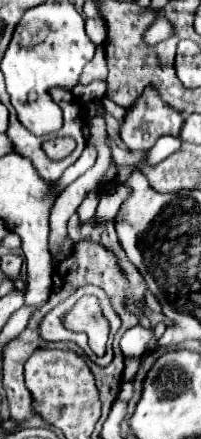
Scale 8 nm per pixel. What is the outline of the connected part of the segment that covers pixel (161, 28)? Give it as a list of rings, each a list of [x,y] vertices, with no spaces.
[[[163,18],[155,20],[145,34],[145,44],[153,46],[153,44],[159,44],[161,40],[167,40],[171,36],[171,30],[173,30],[173,26],[169,24],[169,20],[163,20]]]

